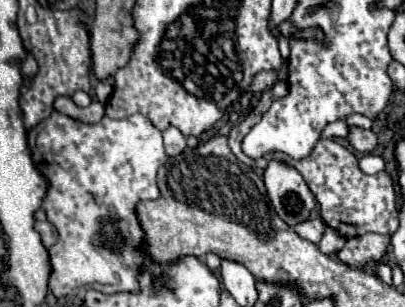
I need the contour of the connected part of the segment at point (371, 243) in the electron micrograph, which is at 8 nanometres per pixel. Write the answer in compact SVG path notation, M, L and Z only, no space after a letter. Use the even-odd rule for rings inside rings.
M365 233L357 237L349 237L341 251L337 251L337 259L349 267L365 267L369 263L381 261L387 251L389 235Z

